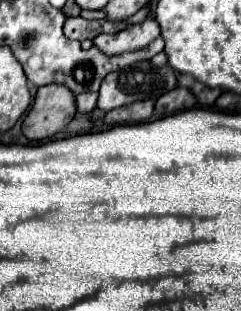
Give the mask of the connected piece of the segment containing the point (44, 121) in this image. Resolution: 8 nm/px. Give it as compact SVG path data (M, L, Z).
M44 85L38 89L32 109L22 121L22 133L30 141L42 141L62 131L76 113L76 97L66 85Z

